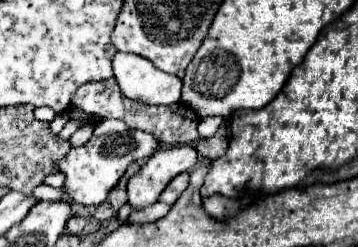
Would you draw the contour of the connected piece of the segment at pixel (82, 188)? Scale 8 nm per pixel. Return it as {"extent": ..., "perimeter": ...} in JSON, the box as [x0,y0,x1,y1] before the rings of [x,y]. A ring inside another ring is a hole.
{"extent":[56,120,158,206],"perimeter":[[[100,120],[96,124],[96,130],[92,138],[78,148],[70,148],[70,152],[56,162],[56,168],[64,174],[64,192],[76,202],[84,206],[98,206],[104,202],[108,192],[116,186],[128,164],[140,160],[140,158],[150,158],[158,148],[158,142],[152,134],[140,132],[140,130],[130,130],[124,126],[120,120]]]}

